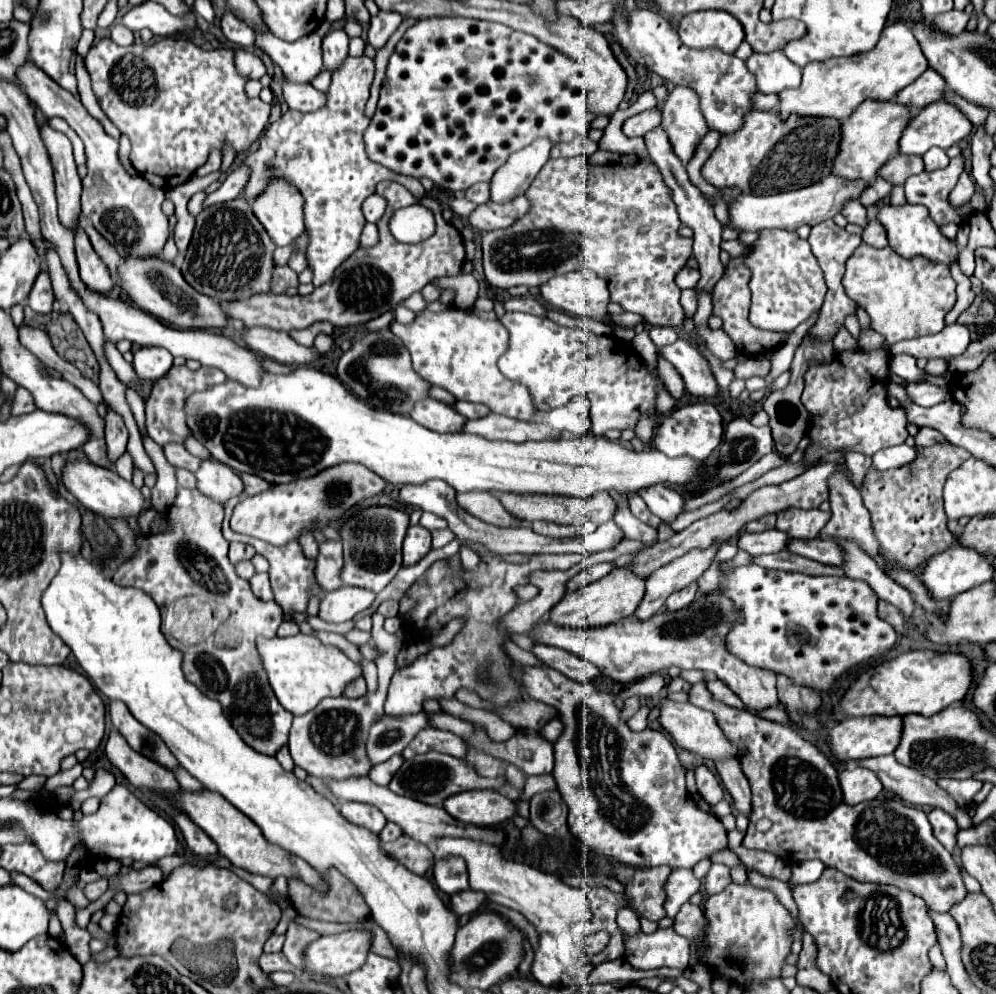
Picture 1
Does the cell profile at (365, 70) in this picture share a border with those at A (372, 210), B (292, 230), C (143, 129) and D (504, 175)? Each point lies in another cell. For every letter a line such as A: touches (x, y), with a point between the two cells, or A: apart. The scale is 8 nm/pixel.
A: touches (362, 204)
B: touches (293, 186)
C: touches (258, 139)
D: apart

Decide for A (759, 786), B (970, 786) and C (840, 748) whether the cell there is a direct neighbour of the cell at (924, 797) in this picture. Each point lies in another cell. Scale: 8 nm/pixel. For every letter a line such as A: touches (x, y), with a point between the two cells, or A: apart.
A: touches (907, 803)
B: touches (950, 795)
C: touches (874, 756)

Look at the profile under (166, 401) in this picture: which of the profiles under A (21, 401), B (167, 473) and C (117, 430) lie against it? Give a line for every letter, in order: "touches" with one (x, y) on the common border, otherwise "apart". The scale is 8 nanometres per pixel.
A: apart
B: touches (155, 441)
C: apart

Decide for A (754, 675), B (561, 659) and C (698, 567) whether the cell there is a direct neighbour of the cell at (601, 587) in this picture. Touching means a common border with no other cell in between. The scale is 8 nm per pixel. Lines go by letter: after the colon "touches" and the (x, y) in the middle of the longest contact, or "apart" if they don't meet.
A: touches (587, 627)
B: apart
C: touches (641, 599)

